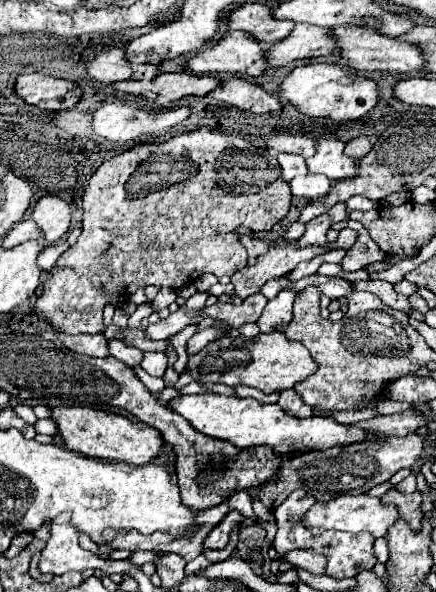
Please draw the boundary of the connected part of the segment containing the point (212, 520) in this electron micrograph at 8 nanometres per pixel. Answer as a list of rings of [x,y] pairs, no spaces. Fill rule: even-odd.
[[[226,504],[212,506],[212,508],[204,510],[204,512],[200,512],[200,520],[204,520],[204,524],[212,524],[212,528],[214,528],[216,524],[222,522],[222,518],[228,514],[228,510],[230,510],[230,508],[228,508]]]

